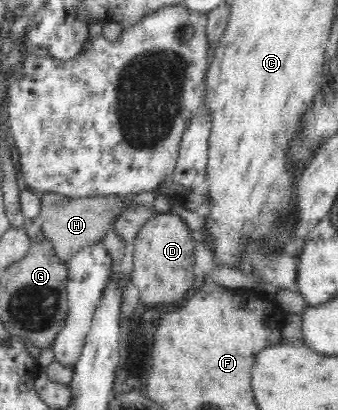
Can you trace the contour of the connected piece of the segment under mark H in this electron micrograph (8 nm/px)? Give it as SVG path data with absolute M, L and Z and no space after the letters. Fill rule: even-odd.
M55 192L40 196L42 218L42 234L53 244L54 252L62 263L67 264L72 256L80 252L88 244L101 241L106 231L114 226L114 220L119 212L130 206L128 200L122 201L122 195L82 196L70 198Z

